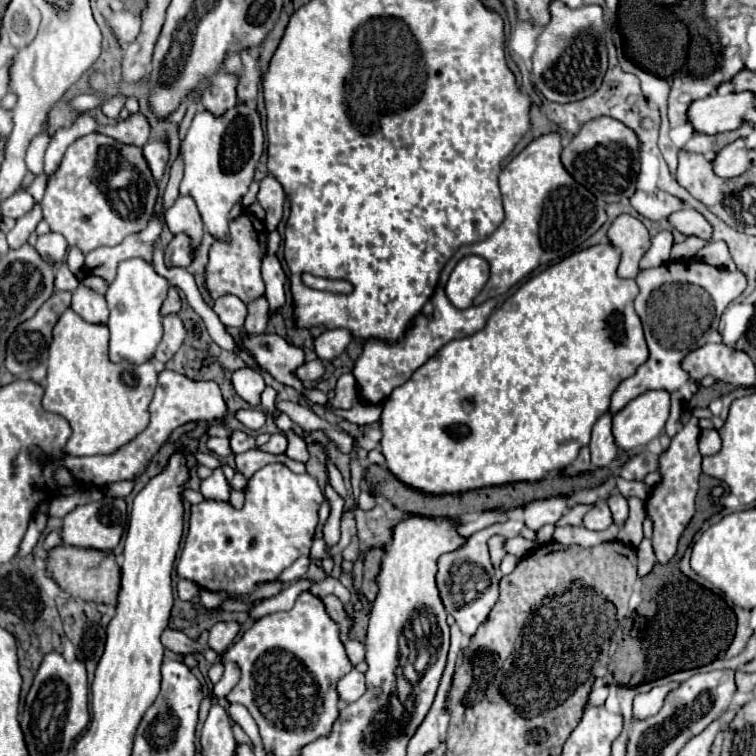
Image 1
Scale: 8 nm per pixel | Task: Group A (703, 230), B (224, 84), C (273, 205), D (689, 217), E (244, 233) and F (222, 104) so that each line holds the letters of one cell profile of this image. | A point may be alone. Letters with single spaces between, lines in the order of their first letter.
A D
B F
C
E

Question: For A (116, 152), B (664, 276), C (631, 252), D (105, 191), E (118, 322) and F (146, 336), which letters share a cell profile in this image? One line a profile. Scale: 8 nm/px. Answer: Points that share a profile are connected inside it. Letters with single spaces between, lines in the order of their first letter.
A D
B
C
E F

